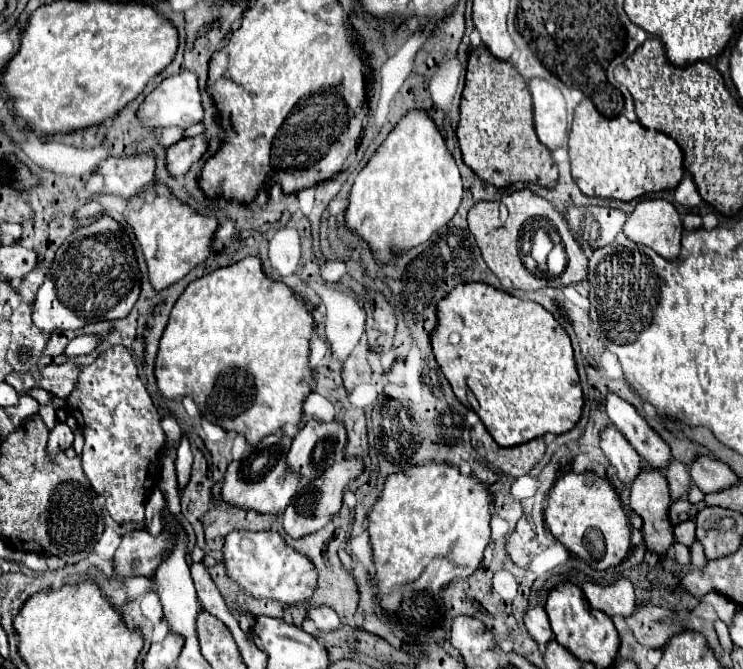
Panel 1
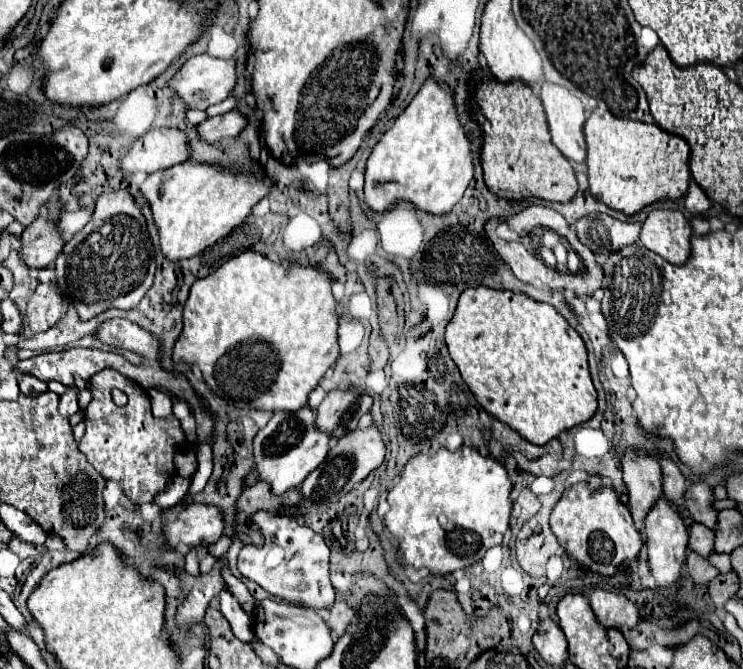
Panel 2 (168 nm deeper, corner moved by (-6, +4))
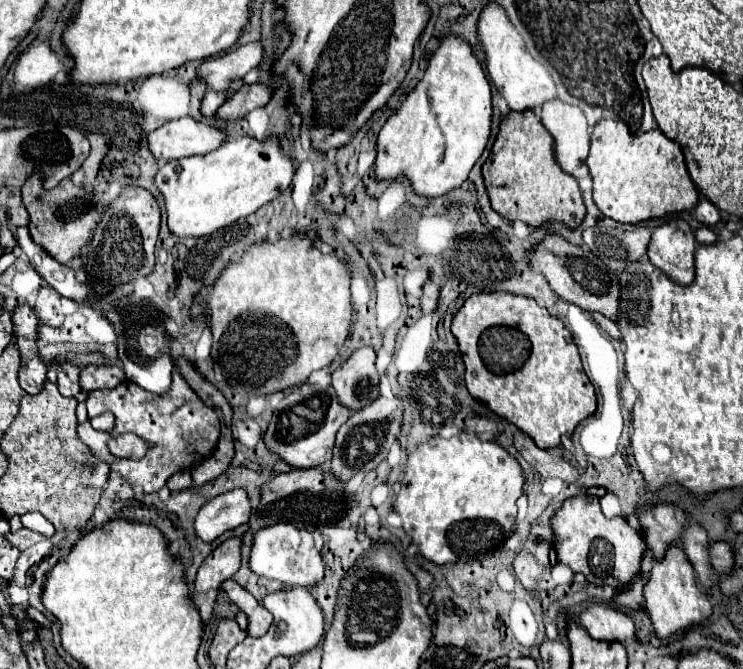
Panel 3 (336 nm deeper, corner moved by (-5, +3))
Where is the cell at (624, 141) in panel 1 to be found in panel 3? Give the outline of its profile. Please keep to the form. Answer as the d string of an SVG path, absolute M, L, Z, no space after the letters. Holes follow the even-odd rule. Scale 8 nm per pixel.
M602 120L594 128L586 164L594 180L596 206L604 216L622 224L638 224L650 218L692 210L700 198L686 170L680 146L660 130L630 134L622 120Z

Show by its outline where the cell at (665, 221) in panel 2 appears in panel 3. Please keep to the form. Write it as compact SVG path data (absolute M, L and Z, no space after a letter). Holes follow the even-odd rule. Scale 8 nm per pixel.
M668 220L658 226L648 246L650 262L672 282L688 286L694 282L696 238L684 220Z

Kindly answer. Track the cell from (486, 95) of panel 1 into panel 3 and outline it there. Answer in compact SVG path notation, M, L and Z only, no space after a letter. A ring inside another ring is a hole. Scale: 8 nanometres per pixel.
M532 110L522 114L510 112L500 124L498 138L492 146L492 154L482 166L482 174L492 208L510 222L520 220L530 228L540 228L548 222L562 222L570 230L576 230L586 216L576 178L566 174L554 160L552 136Z

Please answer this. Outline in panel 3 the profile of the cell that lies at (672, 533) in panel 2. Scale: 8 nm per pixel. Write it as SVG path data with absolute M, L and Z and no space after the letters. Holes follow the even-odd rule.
M672 544L668 548L664 560L654 564L650 580L644 586L644 598L646 598L646 610L648 610L652 626L654 626L654 634L660 640L672 636L678 630L704 622L712 614L712 602L710 602L708 594L700 592L694 568L678 544Z

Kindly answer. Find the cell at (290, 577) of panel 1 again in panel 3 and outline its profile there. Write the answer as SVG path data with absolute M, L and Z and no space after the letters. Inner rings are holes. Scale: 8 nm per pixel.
M274 524L256 532L250 554L250 568L260 576L280 580L284 586L312 588L324 578L324 562L314 544L312 532L296 528L292 524Z

